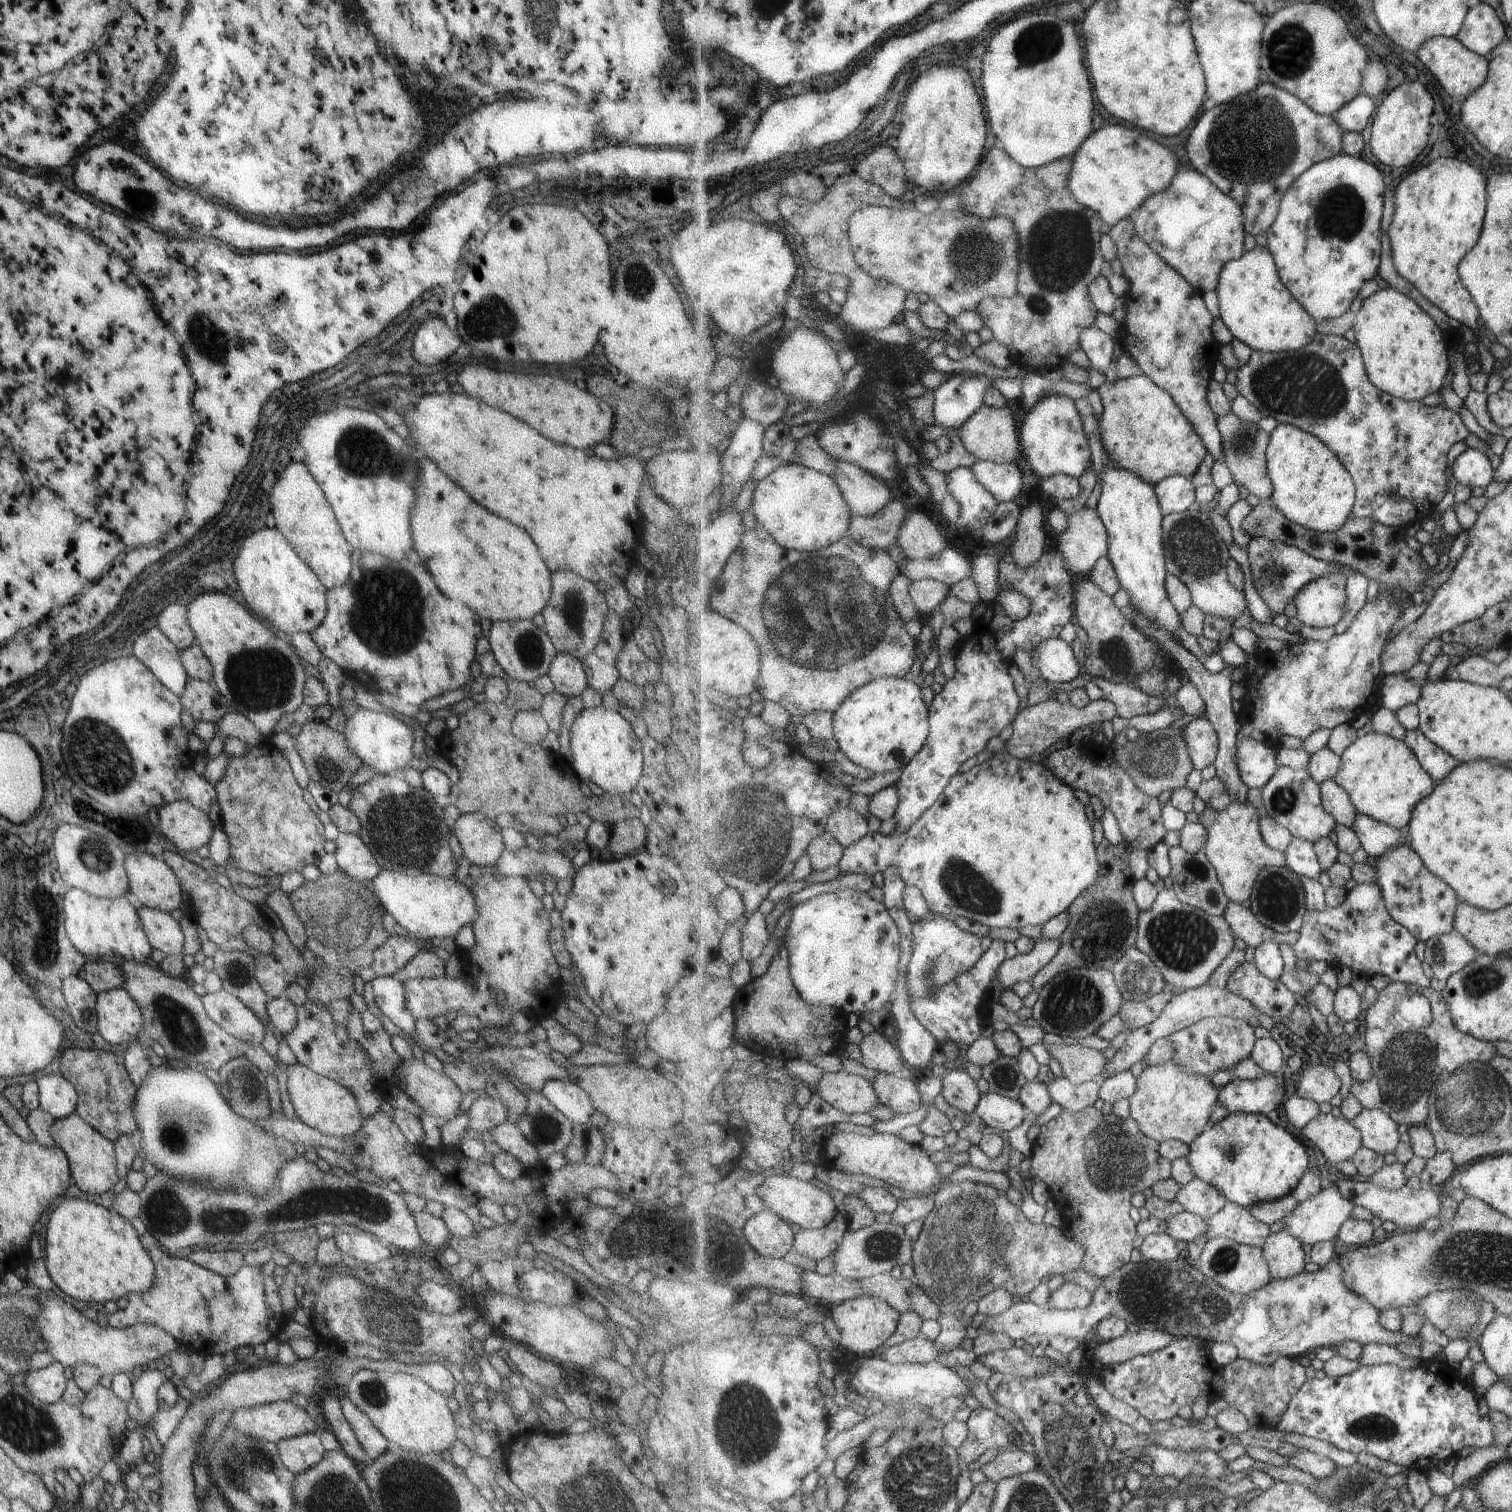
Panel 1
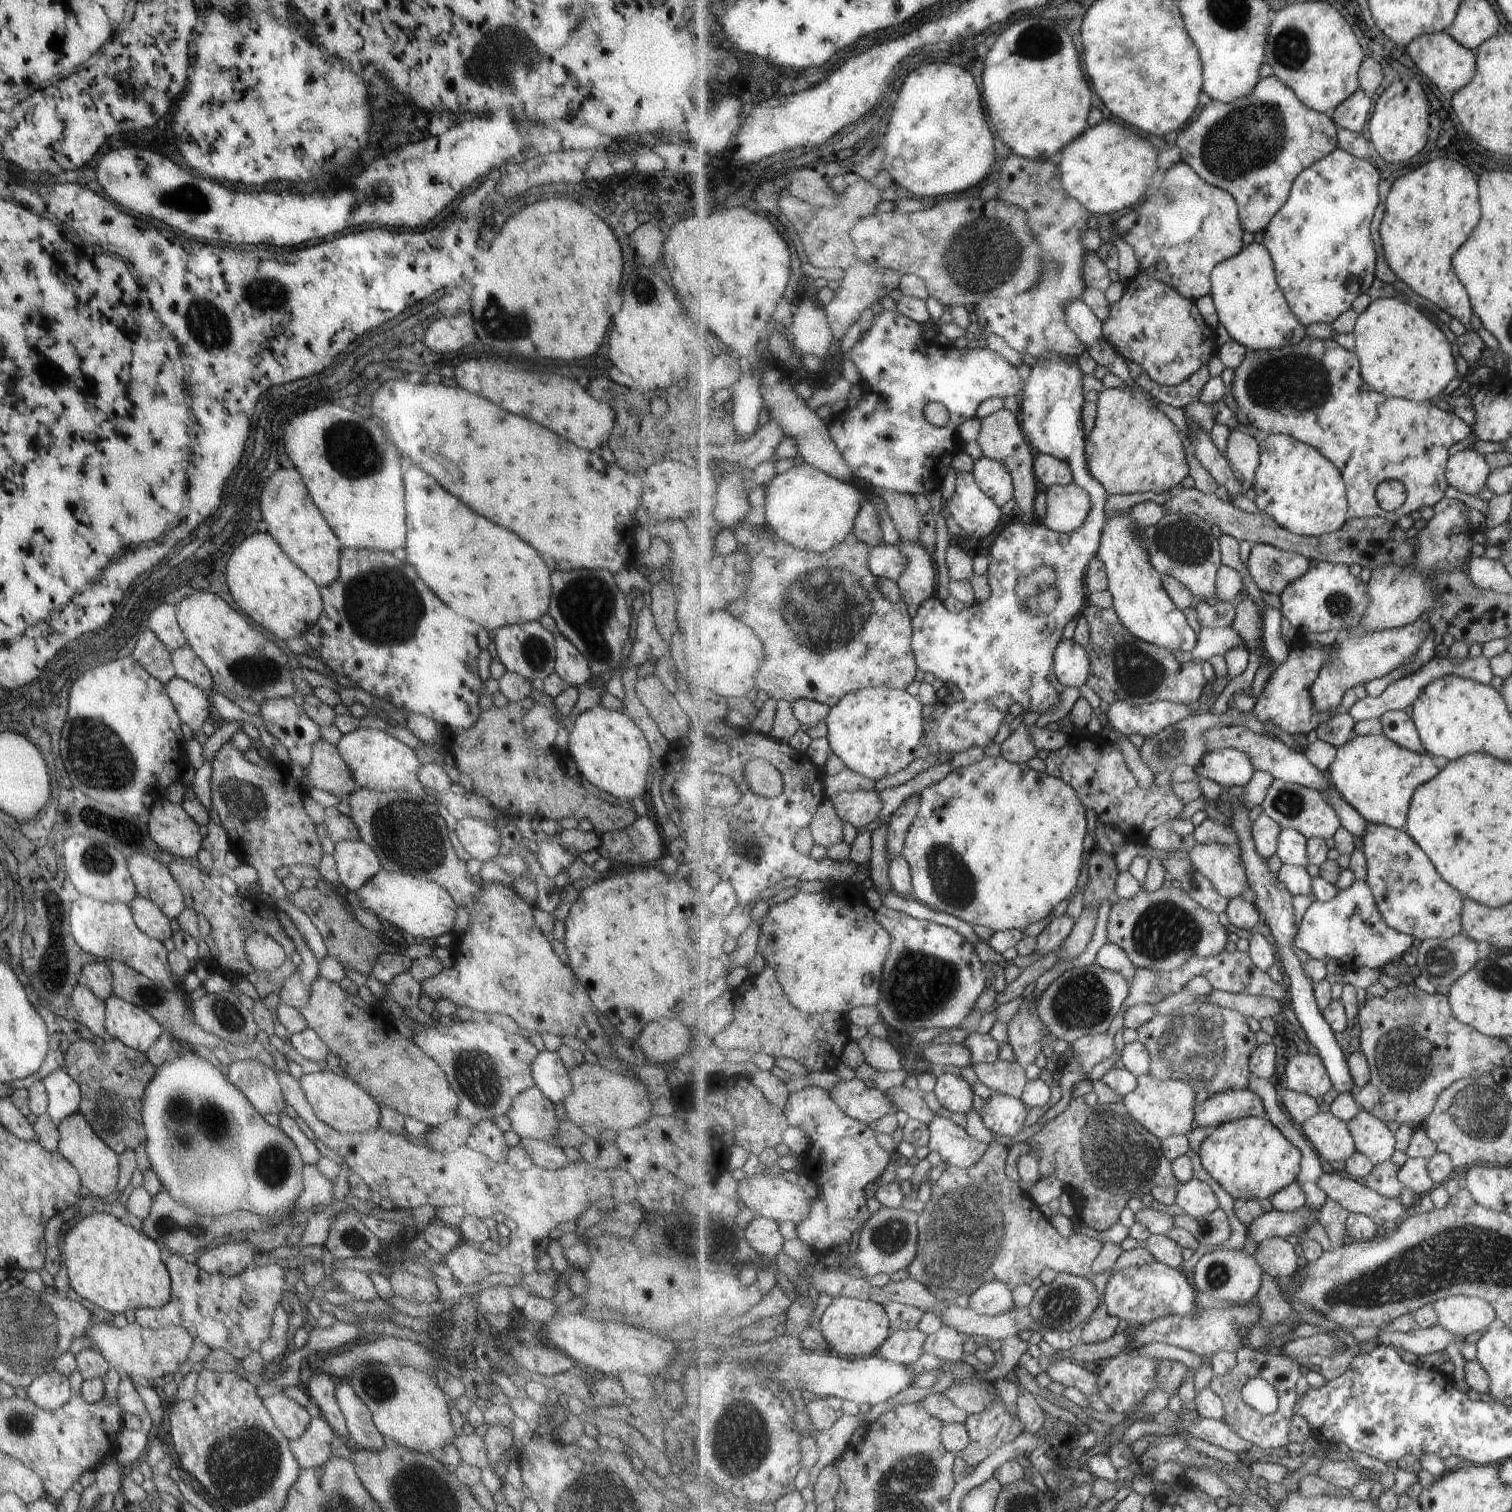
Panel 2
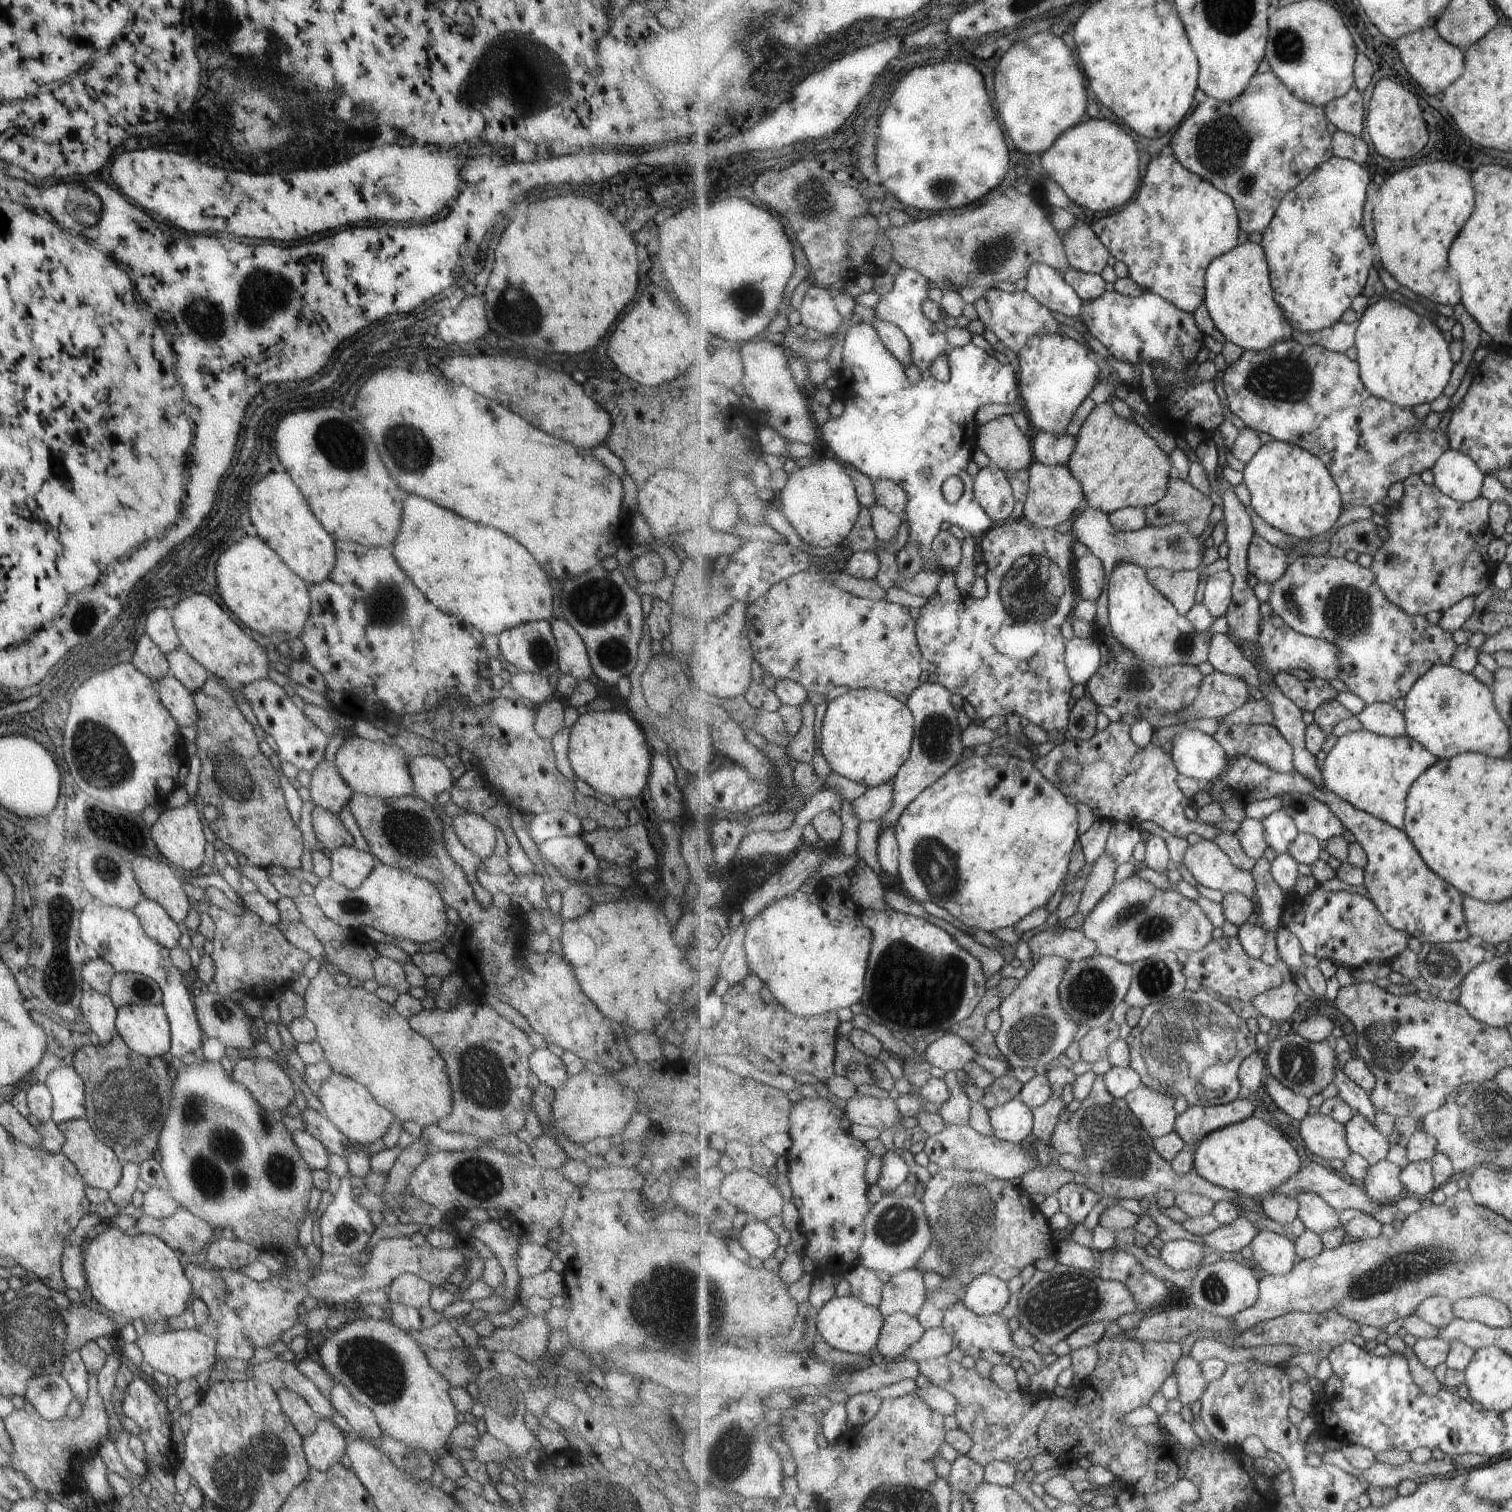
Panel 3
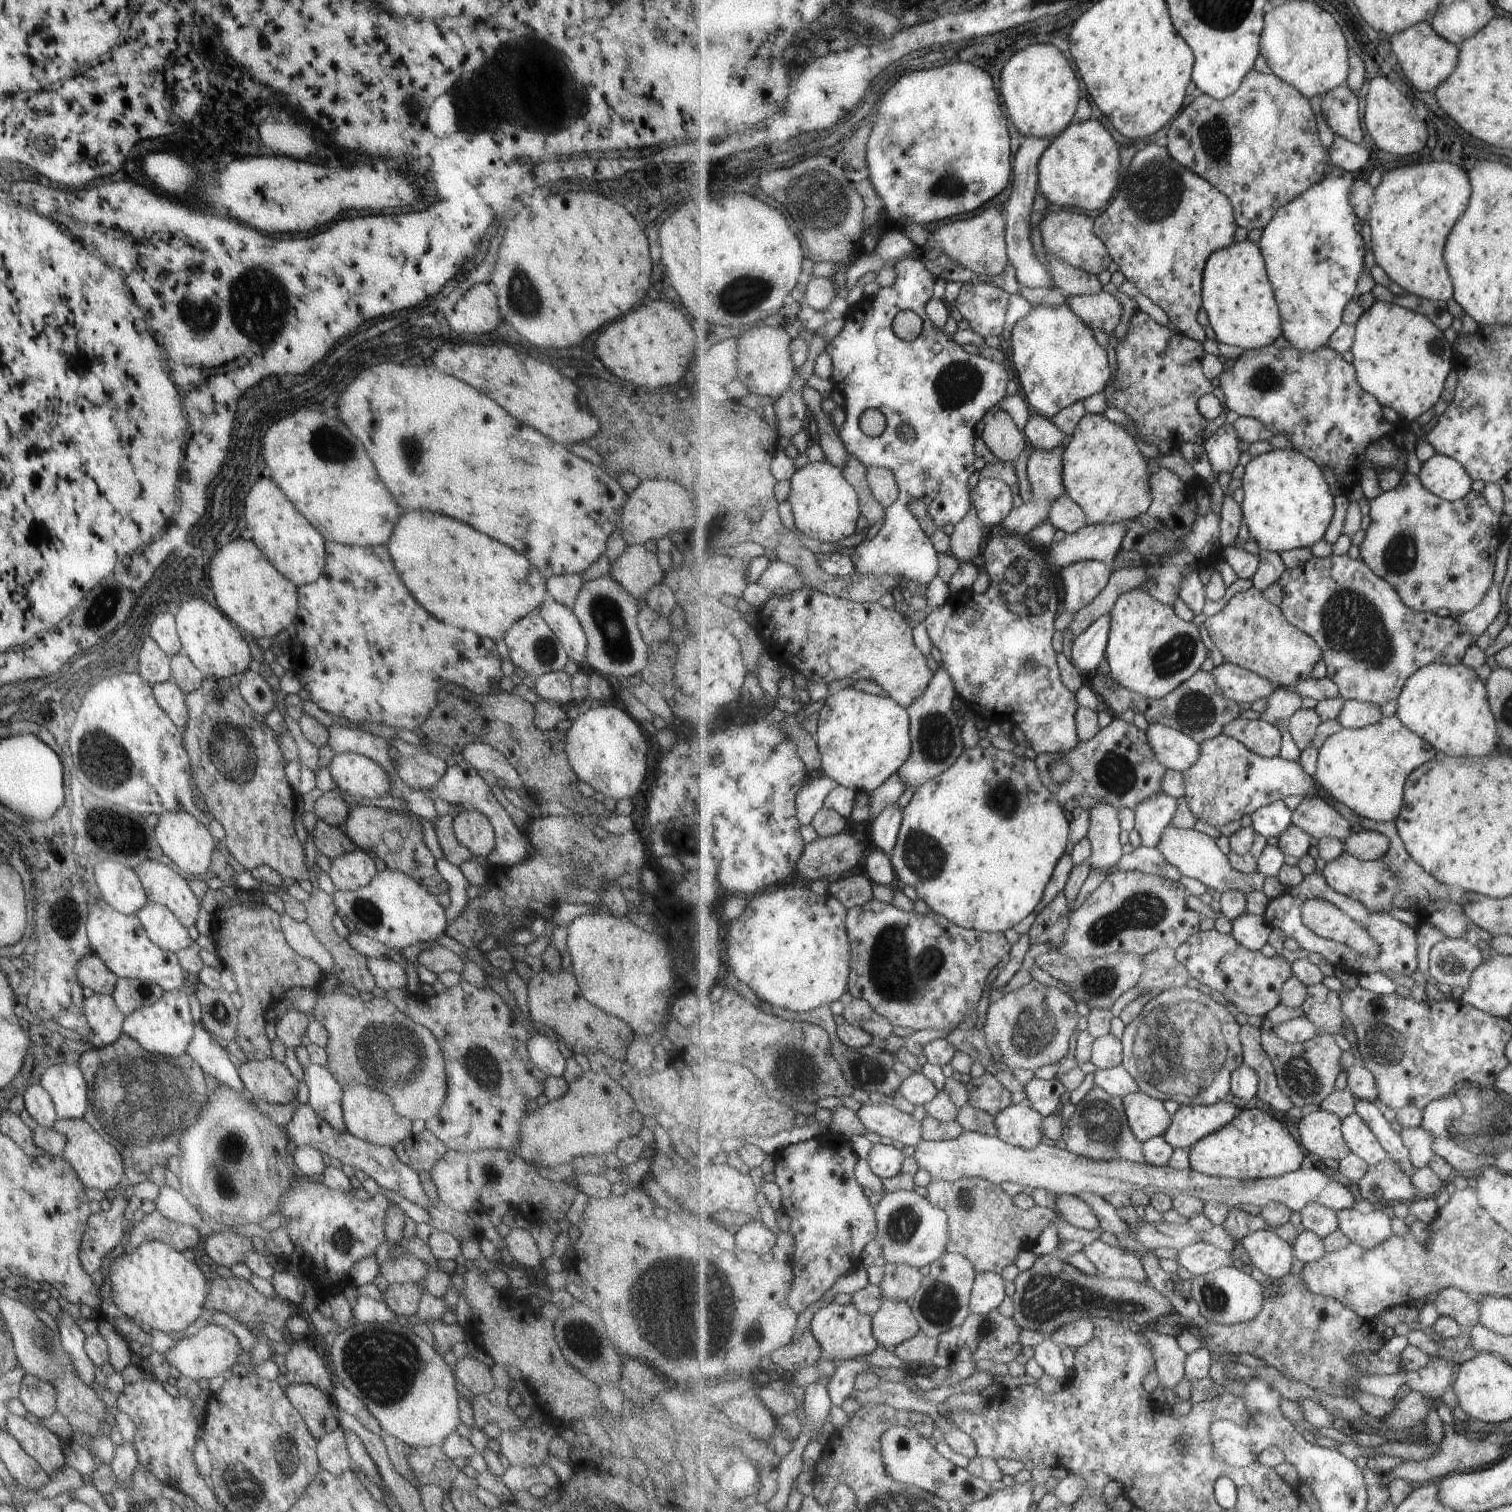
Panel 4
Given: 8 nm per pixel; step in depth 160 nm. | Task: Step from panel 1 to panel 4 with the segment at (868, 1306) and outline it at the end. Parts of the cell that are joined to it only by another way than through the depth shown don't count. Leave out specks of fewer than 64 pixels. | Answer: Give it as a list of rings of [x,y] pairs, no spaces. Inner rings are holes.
[[[831,1302],[813,1316],[811,1330],[823,1352],[832,1359],[857,1359],[872,1356],[880,1345],[874,1334],[872,1316],[850,1305]]]

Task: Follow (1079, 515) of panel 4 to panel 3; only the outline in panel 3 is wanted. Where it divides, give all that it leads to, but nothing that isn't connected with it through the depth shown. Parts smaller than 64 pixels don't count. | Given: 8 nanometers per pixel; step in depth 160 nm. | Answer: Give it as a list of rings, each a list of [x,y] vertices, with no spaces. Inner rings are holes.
[[[1077,508],[1072,522],[1072,533],[1076,535],[1089,550],[1104,562],[1107,576],[1121,563],[1135,563],[1148,570],[1151,567],[1168,568],[1169,570],[1190,571],[1200,568],[1203,562],[1203,544],[1183,523],[1174,522],[1166,527],[1145,527],[1138,531],[1117,530],[1110,521],[1109,515],[1093,508]]]

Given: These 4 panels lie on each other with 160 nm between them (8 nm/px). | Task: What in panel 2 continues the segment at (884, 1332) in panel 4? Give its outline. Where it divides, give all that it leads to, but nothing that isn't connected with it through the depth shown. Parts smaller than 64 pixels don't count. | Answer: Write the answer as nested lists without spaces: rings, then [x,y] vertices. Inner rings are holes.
[[[921,1329],[896,1330],[880,1346],[880,1356],[890,1361],[908,1365],[925,1354],[924,1346],[928,1334]]]

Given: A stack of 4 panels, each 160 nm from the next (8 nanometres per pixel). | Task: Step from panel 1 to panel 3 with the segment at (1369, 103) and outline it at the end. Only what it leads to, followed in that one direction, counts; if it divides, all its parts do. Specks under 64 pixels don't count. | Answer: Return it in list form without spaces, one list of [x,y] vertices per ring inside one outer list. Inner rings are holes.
[[[1353,87],[1344,97],[1323,106],[1328,120],[1339,131],[1360,137],[1366,127],[1363,93]]]

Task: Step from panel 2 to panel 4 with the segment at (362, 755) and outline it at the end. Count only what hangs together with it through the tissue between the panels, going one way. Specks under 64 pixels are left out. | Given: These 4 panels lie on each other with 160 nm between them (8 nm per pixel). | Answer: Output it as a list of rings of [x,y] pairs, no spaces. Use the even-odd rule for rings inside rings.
[[[337,753],[326,768],[341,793],[371,800],[388,794],[388,774],[370,758],[357,753]]]

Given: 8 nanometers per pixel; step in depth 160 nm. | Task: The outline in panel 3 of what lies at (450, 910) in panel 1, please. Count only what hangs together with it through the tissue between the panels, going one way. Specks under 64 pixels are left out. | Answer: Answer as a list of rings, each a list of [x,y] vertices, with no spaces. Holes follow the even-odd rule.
[[[379,862],[357,888],[342,887],[327,876],[317,880],[312,895],[321,912],[339,926],[357,930],[361,926],[369,926],[399,942],[411,940],[424,943],[442,939],[448,922],[445,917],[446,904],[441,900],[436,886],[403,869],[385,866]]]

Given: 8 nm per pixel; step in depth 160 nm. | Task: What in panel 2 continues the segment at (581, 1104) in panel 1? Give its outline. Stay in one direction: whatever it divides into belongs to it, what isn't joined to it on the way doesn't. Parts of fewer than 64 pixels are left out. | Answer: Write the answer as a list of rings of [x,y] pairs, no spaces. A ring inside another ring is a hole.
[[[541,1051],[530,1062],[529,1074],[539,1092],[552,1103],[562,1102],[571,1092],[568,1070],[555,1051]]]

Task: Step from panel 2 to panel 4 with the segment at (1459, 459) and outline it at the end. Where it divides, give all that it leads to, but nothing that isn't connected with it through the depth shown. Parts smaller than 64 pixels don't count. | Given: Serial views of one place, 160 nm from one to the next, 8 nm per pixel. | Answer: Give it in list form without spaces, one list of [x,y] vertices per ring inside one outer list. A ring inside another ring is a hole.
[[[1435,452],[1428,458],[1418,474],[1421,482],[1433,494],[1446,501],[1461,500],[1472,492],[1472,476],[1457,459]]]

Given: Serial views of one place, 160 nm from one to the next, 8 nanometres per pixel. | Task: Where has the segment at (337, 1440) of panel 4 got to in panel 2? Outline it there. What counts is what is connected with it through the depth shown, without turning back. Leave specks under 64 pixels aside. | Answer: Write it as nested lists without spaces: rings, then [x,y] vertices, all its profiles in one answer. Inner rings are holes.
[[[310,1418],[309,1425],[301,1436],[289,1439],[289,1452],[300,1469],[317,1468],[332,1457],[329,1444],[333,1440],[333,1430],[323,1418]]]

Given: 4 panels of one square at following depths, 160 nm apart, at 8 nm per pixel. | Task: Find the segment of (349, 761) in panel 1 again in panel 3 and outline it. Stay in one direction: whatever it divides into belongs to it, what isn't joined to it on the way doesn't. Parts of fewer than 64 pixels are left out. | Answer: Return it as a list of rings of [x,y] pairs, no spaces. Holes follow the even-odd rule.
[[[319,761],[311,770],[309,797],[315,807],[321,807],[334,815],[345,808],[351,789],[346,786],[331,763]]]

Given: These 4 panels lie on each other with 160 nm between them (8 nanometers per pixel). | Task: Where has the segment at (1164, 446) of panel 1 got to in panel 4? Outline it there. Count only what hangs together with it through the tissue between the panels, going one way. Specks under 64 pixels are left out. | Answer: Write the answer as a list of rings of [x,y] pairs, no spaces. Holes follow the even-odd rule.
[[[1087,414],[1077,425],[1064,452],[1064,485],[1066,493],[1084,510],[1091,525],[1129,522],[1145,514],[1152,503],[1147,459],[1139,452],[1134,436],[1120,424],[1109,422],[1101,414]]]

